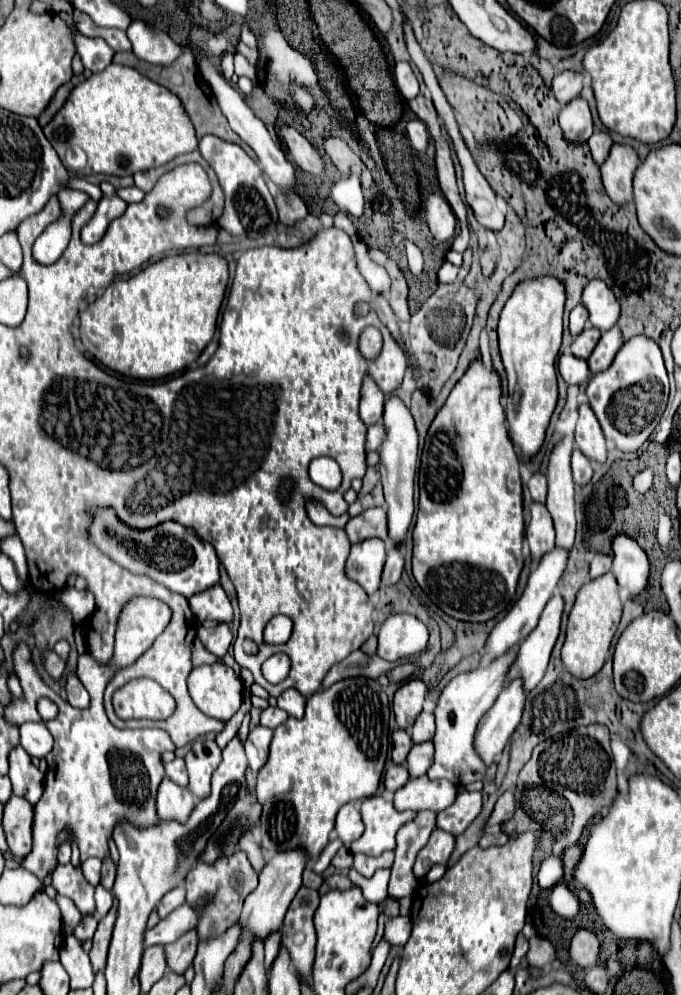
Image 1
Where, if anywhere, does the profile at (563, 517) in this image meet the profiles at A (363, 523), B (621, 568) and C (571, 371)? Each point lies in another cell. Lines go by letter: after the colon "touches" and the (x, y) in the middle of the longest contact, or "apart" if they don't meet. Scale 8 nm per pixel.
A: apart
B: apart
C: apart

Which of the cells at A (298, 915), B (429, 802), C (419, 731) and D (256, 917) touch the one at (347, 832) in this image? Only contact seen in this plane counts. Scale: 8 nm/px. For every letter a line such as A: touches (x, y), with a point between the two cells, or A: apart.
A: apart
B: apart
C: apart
D: apart

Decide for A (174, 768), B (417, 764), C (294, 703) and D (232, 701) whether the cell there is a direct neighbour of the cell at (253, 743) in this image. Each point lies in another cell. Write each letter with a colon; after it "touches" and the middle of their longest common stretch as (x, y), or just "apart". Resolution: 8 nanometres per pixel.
A: apart
B: apart
C: apart
D: apart

